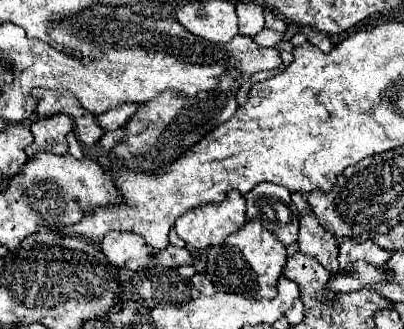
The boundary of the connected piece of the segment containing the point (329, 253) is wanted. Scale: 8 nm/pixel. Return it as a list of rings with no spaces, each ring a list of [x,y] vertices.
[[[310,211],[300,219],[300,235],[296,247],[300,253],[316,257],[320,265],[324,265],[324,269],[328,269],[332,275],[342,273],[338,267],[338,245],[334,237],[330,237],[330,233],[318,225],[314,213]]]

